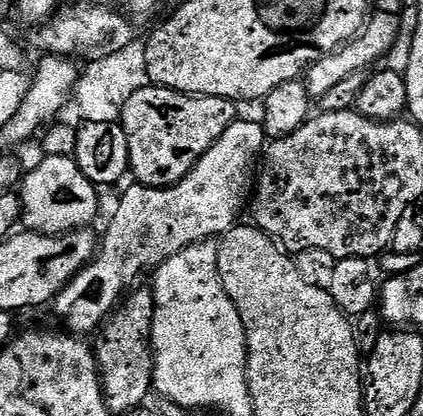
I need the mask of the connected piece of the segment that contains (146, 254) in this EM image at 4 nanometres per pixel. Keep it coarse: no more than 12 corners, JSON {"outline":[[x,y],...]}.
{"outline":[[234,120],[176,186],[125,190],[51,303],[100,331],[144,270],[220,239],[267,145]]}

